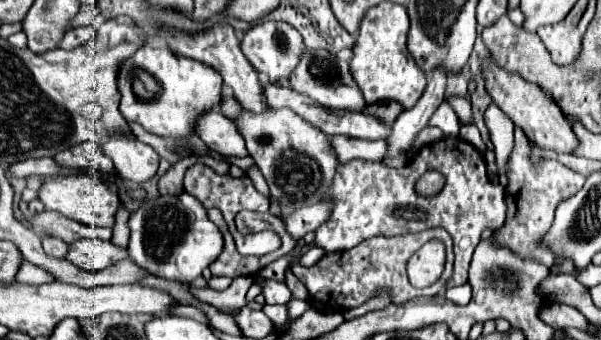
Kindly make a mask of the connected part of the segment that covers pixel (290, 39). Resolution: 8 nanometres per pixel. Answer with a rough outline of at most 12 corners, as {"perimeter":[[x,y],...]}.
{"perimeter":[[262,21],[240,47],[270,83],[290,79],[306,49],[292,25]]}

